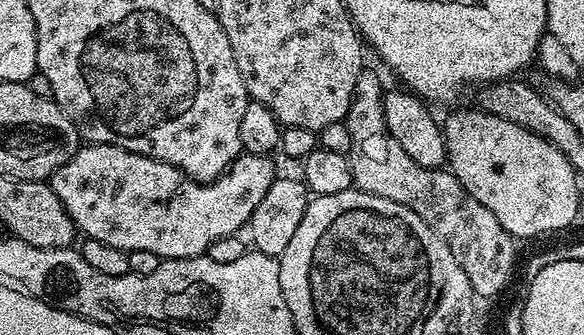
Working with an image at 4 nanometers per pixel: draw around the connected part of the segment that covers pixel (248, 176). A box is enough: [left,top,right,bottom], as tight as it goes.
[49,143,277,259]

